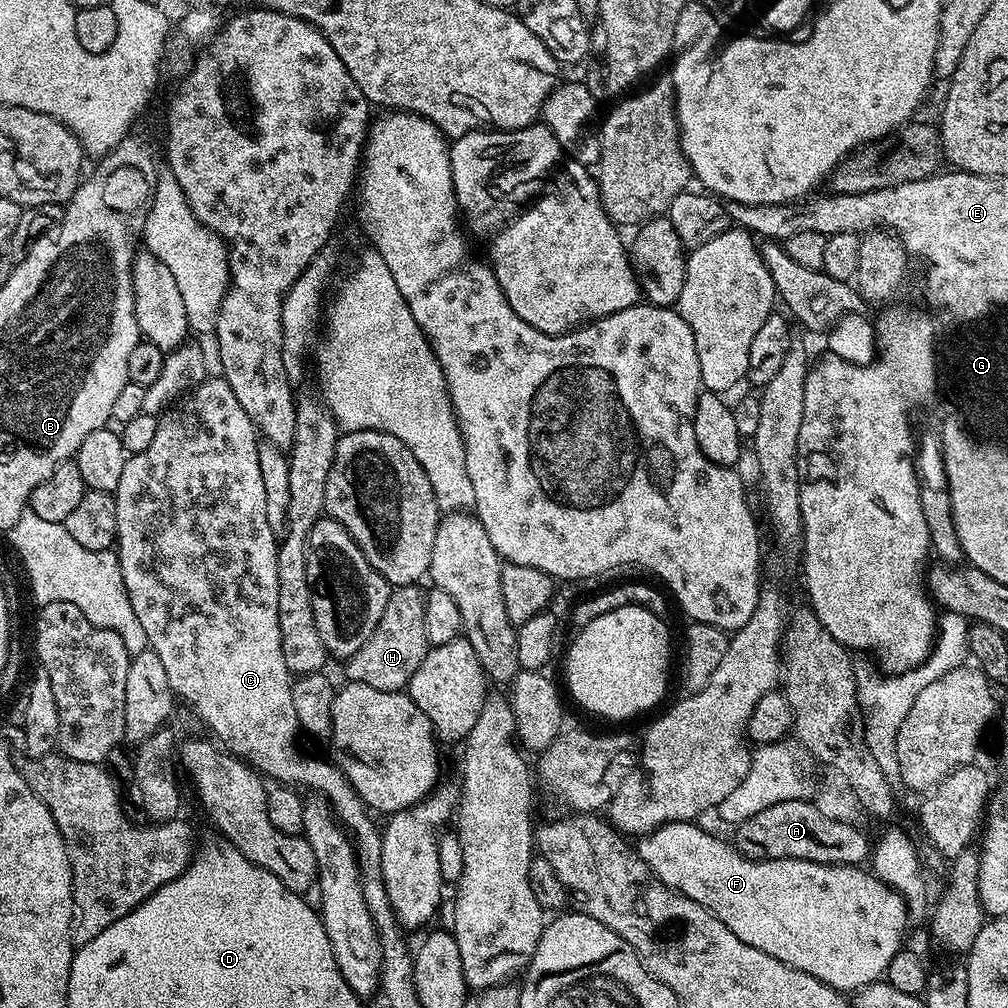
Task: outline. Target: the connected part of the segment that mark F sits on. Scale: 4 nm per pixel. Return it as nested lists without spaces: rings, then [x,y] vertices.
[[[686,821],[663,824],[662,827],[656,828],[647,836],[639,837],[635,849],[636,853],[642,858],[642,862],[646,862],[646,866],[650,866],[652,873],[663,884],[670,886],[676,892],[680,892],[686,898],[698,902],[698,906],[710,910],[710,914],[714,914],[714,918],[718,918],[730,931],[738,934],[738,938],[742,938],[742,942],[746,942],[746,946],[754,946],[766,954],[770,954],[770,958],[778,958],[778,962],[786,962],[786,966],[794,966],[806,974],[814,974],[814,978],[826,982],[832,988],[837,988],[839,992],[852,994],[859,989],[865,988],[868,984],[877,983],[887,973],[890,958],[894,958],[894,954],[900,951],[904,942],[902,941],[904,938],[904,926],[908,920],[906,912],[908,908],[904,899],[900,897],[895,889],[888,884],[884,884],[871,871],[866,870],[866,872],[863,872],[865,869],[855,864],[819,864],[809,860],[790,859],[749,860],[747,856],[744,856],[736,849],[735,843],[728,840],[719,840],[705,831],[699,823]]]

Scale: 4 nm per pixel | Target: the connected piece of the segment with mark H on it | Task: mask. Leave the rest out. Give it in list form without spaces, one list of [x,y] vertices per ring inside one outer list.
[[[402,584],[389,591],[386,610],[382,610],[374,634],[370,634],[360,649],[354,650],[354,654],[343,661],[342,668],[351,683],[374,686],[374,690],[387,692],[407,689],[410,678],[414,678],[414,670],[422,666],[422,658],[426,658],[430,647],[426,638],[425,595],[425,589],[416,584]]]

